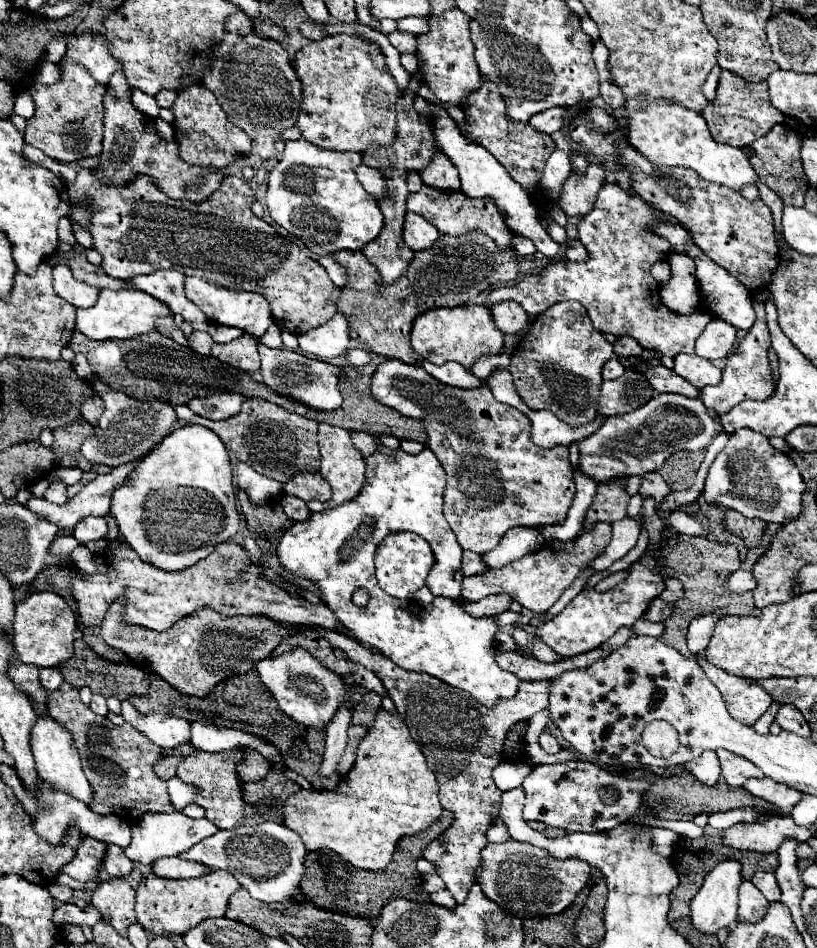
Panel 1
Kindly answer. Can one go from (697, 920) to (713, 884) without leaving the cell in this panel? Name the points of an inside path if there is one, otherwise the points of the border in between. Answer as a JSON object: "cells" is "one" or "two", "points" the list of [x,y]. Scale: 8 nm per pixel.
{"cells":"one","points":[[710,902]]}

